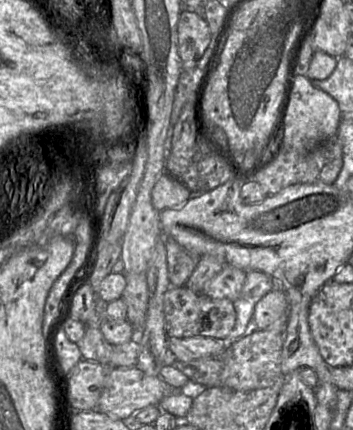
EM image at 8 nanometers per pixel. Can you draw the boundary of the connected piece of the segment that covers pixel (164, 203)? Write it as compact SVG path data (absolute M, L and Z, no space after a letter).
M164 173L158 179L151 193L152 205L159 212L165 209L180 208L190 197L190 190L169 173Z

